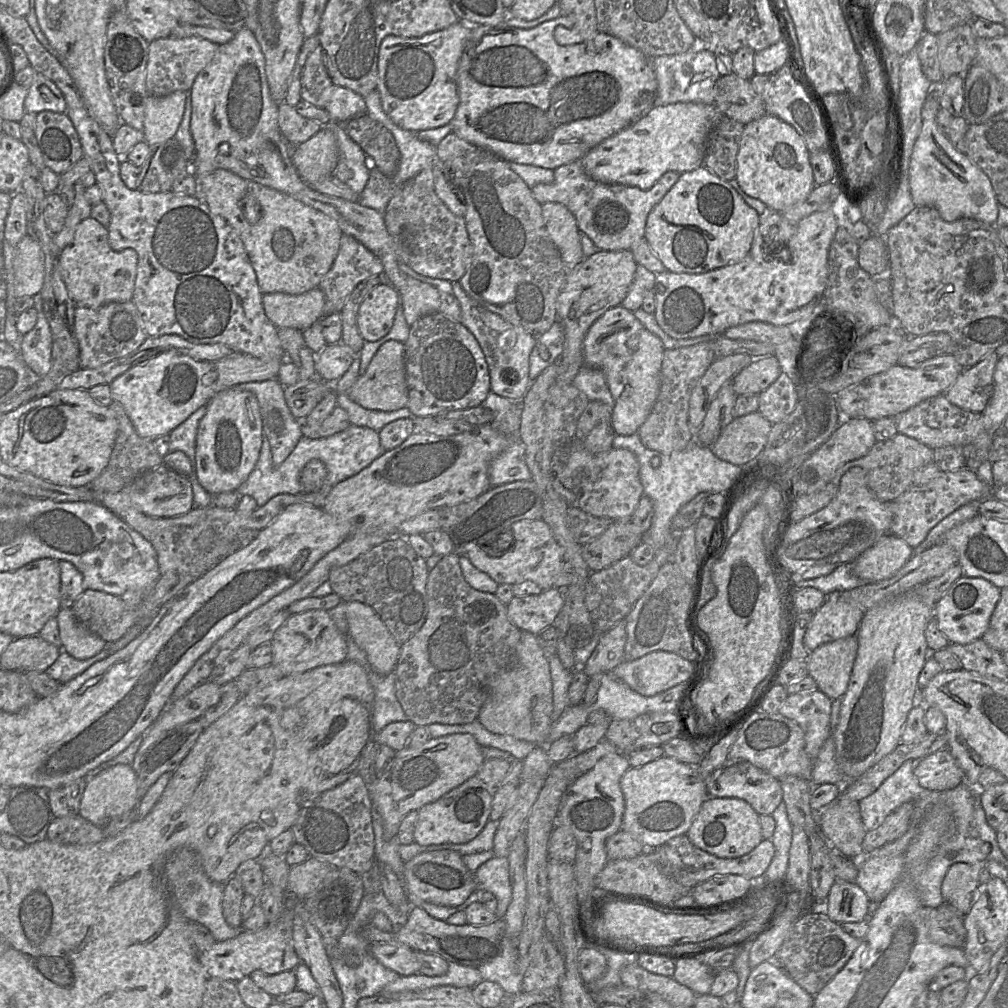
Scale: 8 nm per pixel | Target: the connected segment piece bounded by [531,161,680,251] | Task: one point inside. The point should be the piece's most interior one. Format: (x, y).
(613, 216)

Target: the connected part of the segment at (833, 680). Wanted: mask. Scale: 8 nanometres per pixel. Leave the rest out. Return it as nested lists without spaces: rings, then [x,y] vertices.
[[[856,635],[827,642],[811,651],[807,658],[808,675],[816,682],[817,688],[831,700],[842,698],[847,690],[858,650]]]

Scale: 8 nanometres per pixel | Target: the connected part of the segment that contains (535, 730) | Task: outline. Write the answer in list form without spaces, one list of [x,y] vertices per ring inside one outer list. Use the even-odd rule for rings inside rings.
[[[521,631],[516,648],[516,665],[492,680],[490,694],[479,711],[478,720],[492,733],[546,746],[553,724],[552,712],[553,693],[548,656],[540,647],[536,635]]]

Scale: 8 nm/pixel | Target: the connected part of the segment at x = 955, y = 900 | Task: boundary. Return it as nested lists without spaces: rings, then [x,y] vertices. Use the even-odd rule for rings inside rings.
[[[955,863],[948,869],[941,887],[944,902],[958,915],[964,916],[972,906],[984,864]]]

